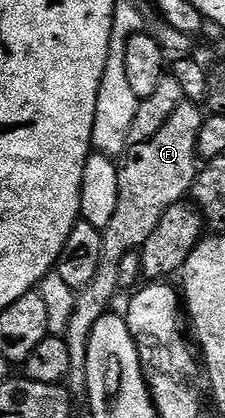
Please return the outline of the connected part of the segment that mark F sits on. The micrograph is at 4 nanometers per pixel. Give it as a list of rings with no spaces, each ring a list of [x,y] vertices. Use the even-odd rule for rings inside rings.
[[[170,75],[161,79],[154,95],[140,101],[134,123],[130,127],[128,146],[118,161],[118,205],[109,225],[102,230],[104,250],[102,259],[98,259],[98,275],[94,275],[92,282],[75,294],[76,302],[72,305],[68,326],[62,330],[64,342],[70,347],[72,368],[68,372],[66,385],[73,394],[85,392],[84,368],[90,331],[94,331],[94,323],[98,323],[98,319],[102,319],[111,310],[108,308],[118,294],[118,263],[122,263],[122,255],[143,247],[146,239],[150,239],[154,227],[158,227],[158,219],[162,219],[162,215],[166,215],[172,205],[185,200],[196,181],[196,143],[205,118],[200,108],[197,102],[186,99],[182,87]]]

